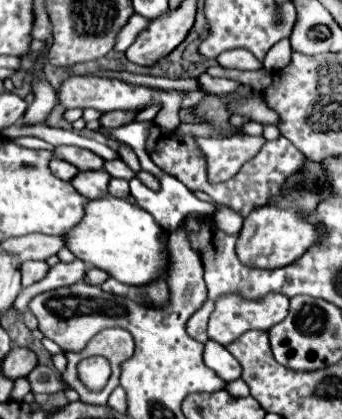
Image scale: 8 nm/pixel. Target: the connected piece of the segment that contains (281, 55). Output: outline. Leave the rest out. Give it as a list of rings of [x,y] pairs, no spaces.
[[[283,38],[283,40],[279,40],[279,44],[275,44],[267,52],[267,56],[263,60],[263,68],[265,70],[277,70],[281,66],[287,66],[289,60],[291,60],[291,46],[289,46],[289,40]]]

